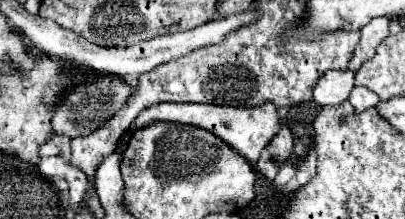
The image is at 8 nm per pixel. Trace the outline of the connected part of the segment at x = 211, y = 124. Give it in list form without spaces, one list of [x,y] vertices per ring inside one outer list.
[[[172,102],[158,104],[138,114],[136,120],[132,122],[132,130],[144,128],[152,122],[176,122],[176,124],[190,124],[202,130],[210,130],[252,166],[256,164],[262,148],[268,146],[270,138],[278,132],[278,126],[280,126],[280,120],[276,116],[276,106],[272,102],[262,104],[258,108],[232,108],[232,106],[212,106],[212,104],[172,104]]]

